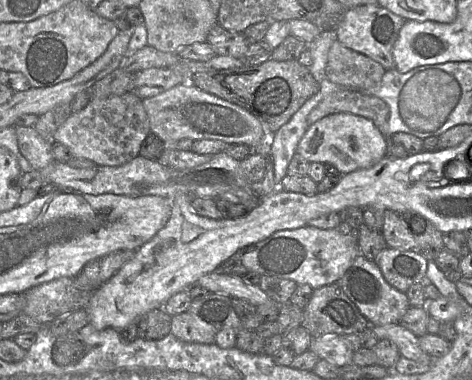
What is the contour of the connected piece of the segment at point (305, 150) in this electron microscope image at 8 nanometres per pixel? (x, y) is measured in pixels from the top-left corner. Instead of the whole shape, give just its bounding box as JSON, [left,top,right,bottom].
[296,113,390,175]

